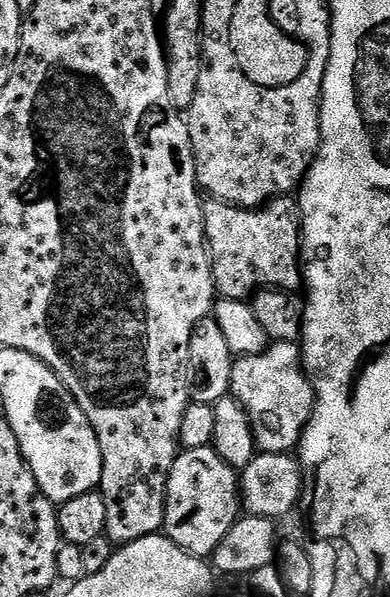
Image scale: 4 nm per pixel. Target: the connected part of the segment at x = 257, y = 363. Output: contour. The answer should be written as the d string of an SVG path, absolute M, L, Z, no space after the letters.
M269 342L262 353L241 355L233 362L231 396L239 401L252 422L257 448L265 455L286 455L300 445L316 404L312 382L304 374L299 342Z

